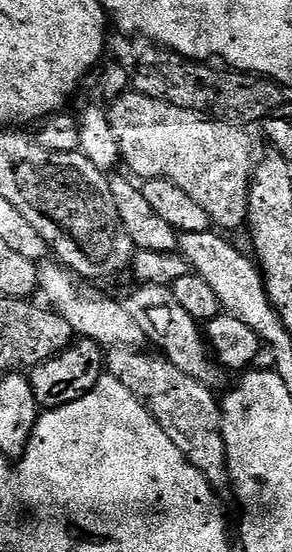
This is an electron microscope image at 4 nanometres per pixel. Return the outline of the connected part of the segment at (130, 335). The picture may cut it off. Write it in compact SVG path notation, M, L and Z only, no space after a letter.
M46 261L37 268L38 285L40 295L47 299L54 314L60 316L73 329L75 336L83 339L91 339L103 349L129 348L134 349L143 342L140 329L136 321L126 311L121 302L110 299L96 299L88 297L78 291L79 280L73 271L66 270L57 261Z

